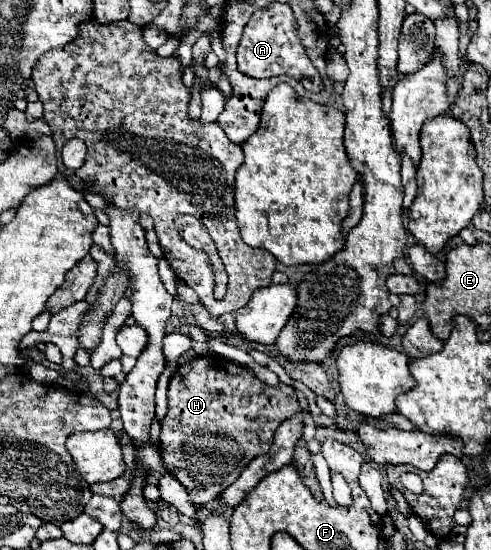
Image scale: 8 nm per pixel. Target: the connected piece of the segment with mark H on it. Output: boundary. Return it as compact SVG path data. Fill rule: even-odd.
M202 355L192 361L178 365L168 385L168 413L162 419L160 457L166 469L186 487L190 501L204 505L232 485L244 465L256 455L262 455L270 445L278 423L286 421L300 409L296 389L284 383L274 387L262 383L256 373L220 355Z

